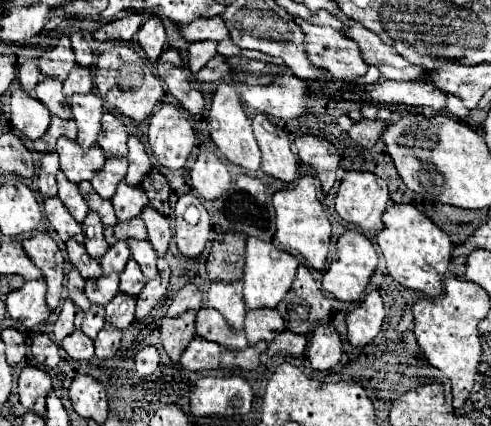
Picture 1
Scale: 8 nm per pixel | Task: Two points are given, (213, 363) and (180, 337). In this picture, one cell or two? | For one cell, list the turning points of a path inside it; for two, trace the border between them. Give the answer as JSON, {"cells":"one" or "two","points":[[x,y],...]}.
{"cells":"two","points":[[178,365],[181,355],[185,352],[185,349],[187,349],[189,343],[191,343],[191,341],[193,341],[193,339],[196,336]]}

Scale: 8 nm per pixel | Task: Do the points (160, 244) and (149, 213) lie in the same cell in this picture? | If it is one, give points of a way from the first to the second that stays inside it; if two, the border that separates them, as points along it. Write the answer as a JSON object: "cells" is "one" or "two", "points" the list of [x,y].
{"cells":"one","points":[[151,229]]}

